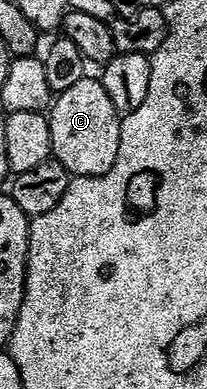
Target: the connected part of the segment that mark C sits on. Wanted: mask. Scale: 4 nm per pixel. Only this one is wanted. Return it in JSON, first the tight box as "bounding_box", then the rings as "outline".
{"bounding_box":[51,78,121,177],"outline":[[[86,78],[82,82],[78,82],[78,86],[70,86],[70,90],[59,93],[51,105],[52,155],[73,177],[105,176],[118,158],[121,123],[121,113],[117,112],[114,102],[110,102],[110,94],[106,94],[103,83],[99,79]]]}

